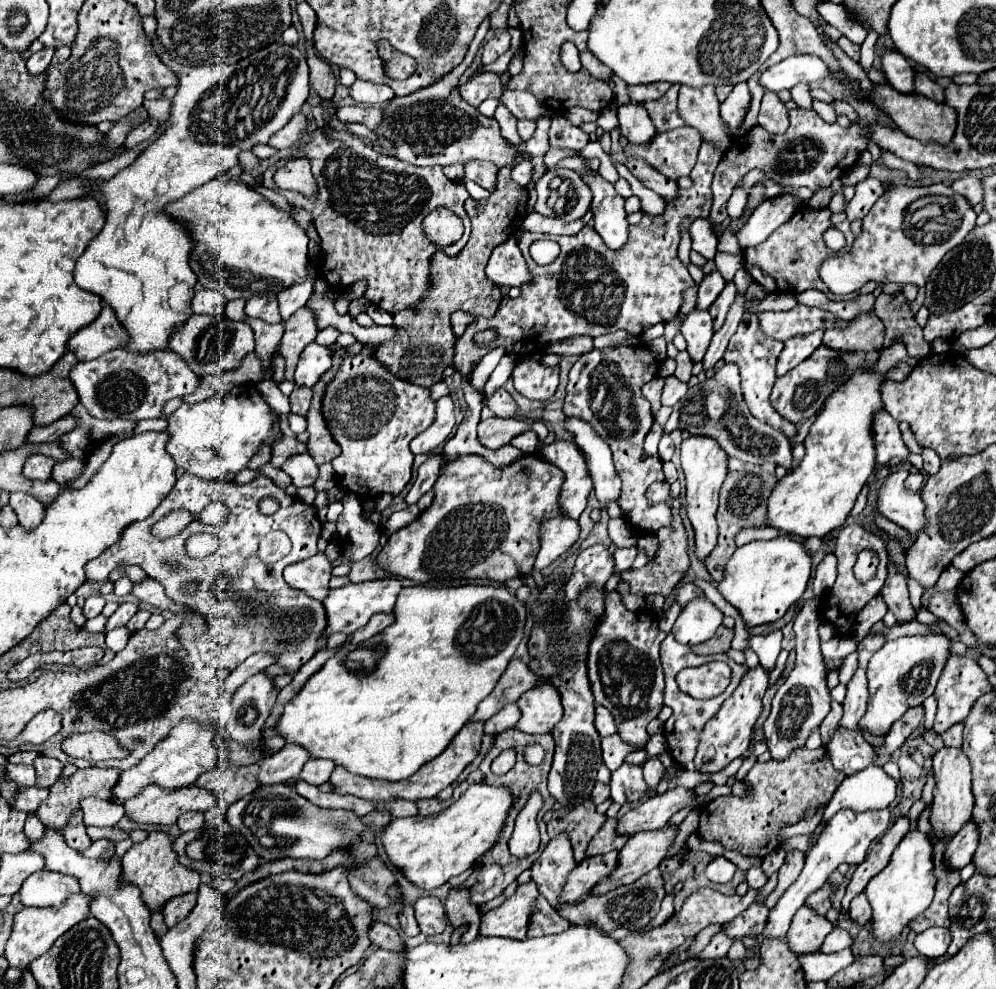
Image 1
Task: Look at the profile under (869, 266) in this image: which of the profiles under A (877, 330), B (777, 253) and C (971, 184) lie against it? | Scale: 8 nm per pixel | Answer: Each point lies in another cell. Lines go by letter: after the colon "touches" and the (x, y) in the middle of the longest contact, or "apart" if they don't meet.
A: apart
B: touches (821, 279)
C: touches (962, 195)

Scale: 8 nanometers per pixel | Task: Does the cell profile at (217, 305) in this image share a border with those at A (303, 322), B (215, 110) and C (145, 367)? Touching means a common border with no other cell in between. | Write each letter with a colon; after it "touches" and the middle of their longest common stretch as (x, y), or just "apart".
A: apart
B: touches (191, 302)
C: apart

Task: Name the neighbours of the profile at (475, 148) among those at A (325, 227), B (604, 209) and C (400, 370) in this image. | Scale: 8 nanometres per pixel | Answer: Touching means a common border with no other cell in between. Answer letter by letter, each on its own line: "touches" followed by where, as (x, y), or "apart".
A: touches (414, 164)
B: apart
C: touches (507, 164)

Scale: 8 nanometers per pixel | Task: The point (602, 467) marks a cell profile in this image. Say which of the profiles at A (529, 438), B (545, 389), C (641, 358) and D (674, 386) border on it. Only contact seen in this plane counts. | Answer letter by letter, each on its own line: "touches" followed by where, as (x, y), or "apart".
A: apart
B: apart
C: touches (607, 445)
D: apart

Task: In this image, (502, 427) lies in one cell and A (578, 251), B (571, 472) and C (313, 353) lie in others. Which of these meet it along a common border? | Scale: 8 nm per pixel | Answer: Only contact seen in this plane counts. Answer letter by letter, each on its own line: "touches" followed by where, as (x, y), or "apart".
A: touches (485, 445)
B: apart
C: apart

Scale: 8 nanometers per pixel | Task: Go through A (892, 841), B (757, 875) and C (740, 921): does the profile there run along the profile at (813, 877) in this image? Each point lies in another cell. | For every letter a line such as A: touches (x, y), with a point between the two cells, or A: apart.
A: touches (872, 844)
B: apart
C: touches (766, 923)

